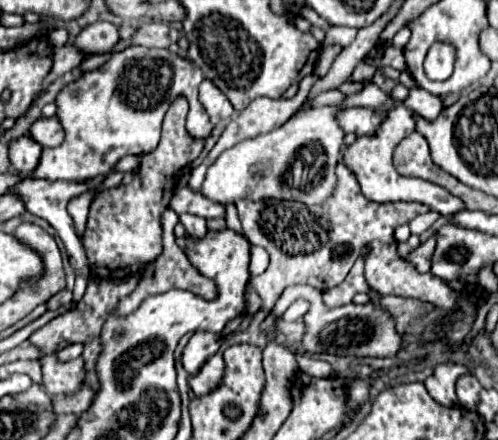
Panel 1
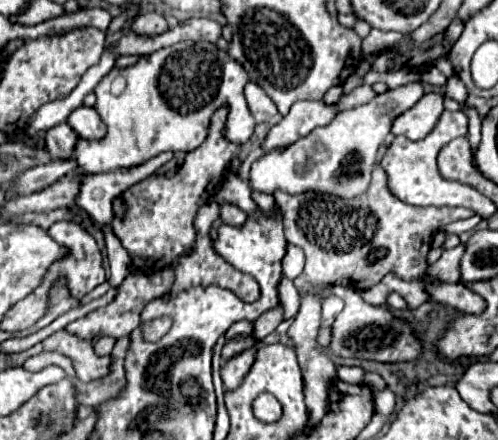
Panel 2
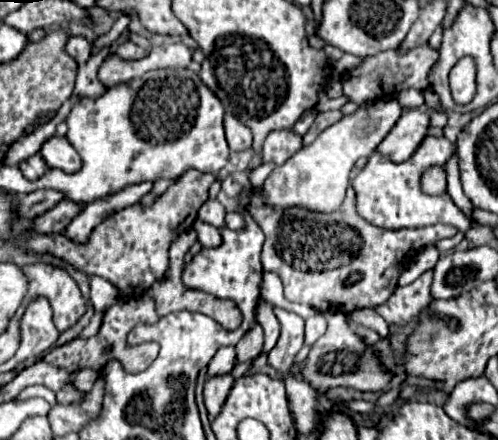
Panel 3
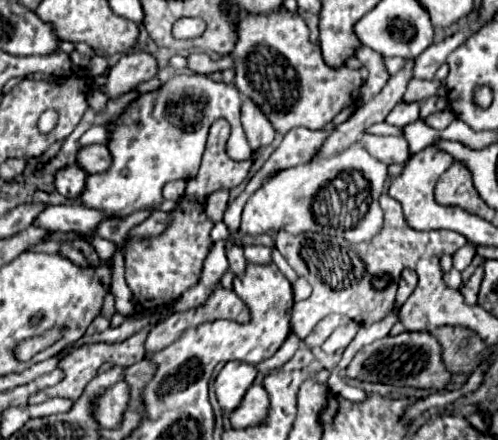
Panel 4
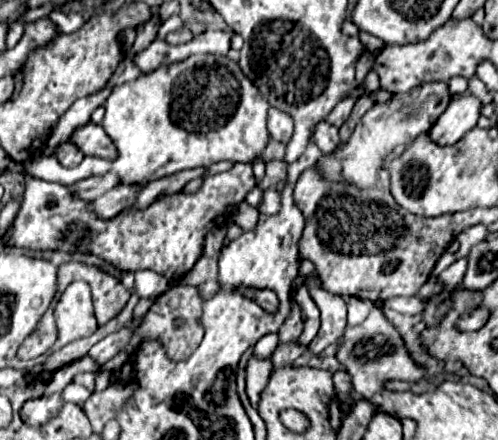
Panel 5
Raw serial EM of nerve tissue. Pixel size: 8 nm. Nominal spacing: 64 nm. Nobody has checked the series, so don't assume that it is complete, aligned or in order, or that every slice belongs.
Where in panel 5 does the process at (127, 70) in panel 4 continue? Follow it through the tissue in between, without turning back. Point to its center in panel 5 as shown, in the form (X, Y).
(183, 36)

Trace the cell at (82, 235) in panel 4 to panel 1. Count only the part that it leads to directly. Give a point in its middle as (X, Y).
(48, 199)

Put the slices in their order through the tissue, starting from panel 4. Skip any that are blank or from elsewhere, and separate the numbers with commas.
4, 1, 2, 3, 5

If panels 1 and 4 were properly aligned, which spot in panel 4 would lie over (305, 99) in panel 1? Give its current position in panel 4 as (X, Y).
(345, 130)

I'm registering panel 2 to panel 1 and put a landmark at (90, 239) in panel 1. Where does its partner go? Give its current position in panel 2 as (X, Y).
(132, 232)

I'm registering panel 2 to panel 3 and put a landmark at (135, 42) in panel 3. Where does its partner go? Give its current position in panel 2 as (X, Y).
(161, 13)

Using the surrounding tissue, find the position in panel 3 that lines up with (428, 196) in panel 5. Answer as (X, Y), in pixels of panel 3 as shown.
(385, 211)

